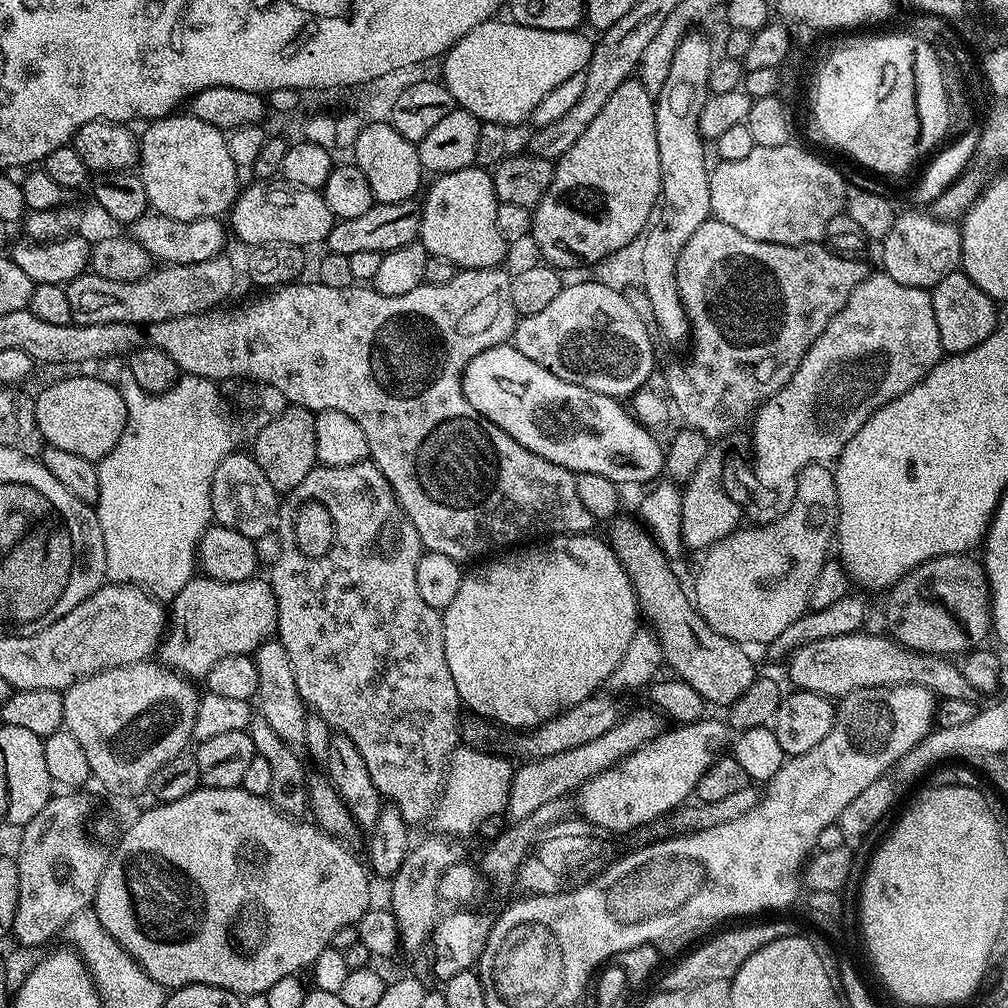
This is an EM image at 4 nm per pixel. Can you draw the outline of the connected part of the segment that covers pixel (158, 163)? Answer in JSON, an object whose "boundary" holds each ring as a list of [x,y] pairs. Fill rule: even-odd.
{"boundary":[[[187,114],[164,116],[160,120],[151,121],[145,128],[148,129],[144,133],[141,131],[138,136],[140,141],[138,175],[146,186],[151,211],[181,222],[211,216],[223,217],[223,212],[225,215],[236,203],[238,195],[238,187],[236,188],[238,169],[234,158],[230,158],[227,135],[219,128],[210,126],[210,122],[202,122]]]}

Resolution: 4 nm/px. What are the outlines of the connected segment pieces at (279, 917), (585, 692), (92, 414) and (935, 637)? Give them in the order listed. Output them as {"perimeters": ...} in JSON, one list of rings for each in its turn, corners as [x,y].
{"perimeters":[[[[205,788],[186,794],[186,798],[178,798],[178,802],[169,804],[157,803],[156,808],[148,808],[128,829],[116,848],[111,853],[106,870],[98,882],[98,890],[94,897],[94,911],[98,922],[105,928],[106,934],[116,940],[122,950],[136,960],[141,970],[165,990],[185,988],[191,984],[205,984],[234,992],[241,998],[258,997],[270,990],[276,982],[287,976],[295,976],[311,969],[318,954],[330,947],[335,932],[342,926],[357,924],[373,903],[372,892],[368,889],[369,869],[365,861],[360,860],[347,848],[347,843],[331,836],[316,827],[315,823],[304,818],[284,816],[265,797],[250,794],[239,788]]],[[[596,534],[554,536],[543,542],[533,543],[536,544],[533,548],[524,546],[519,550],[505,551],[484,562],[489,562],[489,564],[481,563],[476,566],[481,566],[481,568],[474,569],[472,573],[469,571],[465,575],[462,586],[458,586],[458,594],[455,595],[454,602],[450,602],[450,606],[443,609],[442,615],[444,617],[446,666],[450,666],[450,678],[454,678],[454,686],[460,695],[460,703],[467,711],[468,708],[472,711],[469,713],[496,726],[501,724],[504,728],[531,730],[545,724],[550,718],[578,706],[578,702],[597,695],[607,685],[610,674],[614,674],[618,662],[622,662],[622,654],[626,654],[626,646],[630,646],[630,638],[634,638],[638,627],[638,609],[636,595],[626,570],[620,565],[620,559],[616,557],[611,543],[601,540],[596,537]]],[[[72,376],[44,388],[34,396],[36,402],[36,432],[44,435],[45,445],[53,444],[58,450],[79,454],[98,462],[122,438],[126,426],[126,402],[115,383],[95,380],[92,376]]],[[[953,554],[950,556],[935,556],[934,559],[928,560],[925,564],[916,565],[913,572],[908,572],[897,584],[893,584],[888,596],[888,628],[891,639],[897,644],[904,645],[905,648],[913,648],[916,652],[926,652],[929,654],[952,654],[948,652],[967,653],[969,650],[975,650],[985,643],[984,639],[990,636],[992,632],[992,595],[988,589],[988,575],[984,572],[984,565],[979,559],[975,560],[972,554]]]]}

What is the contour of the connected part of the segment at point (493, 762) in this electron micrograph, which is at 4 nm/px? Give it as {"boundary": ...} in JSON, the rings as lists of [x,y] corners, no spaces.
{"boundary":[[[462,746],[453,753],[448,779],[432,818],[437,826],[435,829],[441,835],[454,838],[465,838],[470,833],[473,835],[479,831],[483,819],[501,815],[507,809],[514,766],[506,759],[487,752]]]}

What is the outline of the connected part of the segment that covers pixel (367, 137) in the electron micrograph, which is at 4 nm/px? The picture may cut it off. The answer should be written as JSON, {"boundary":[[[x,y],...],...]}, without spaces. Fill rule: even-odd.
{"boundary":[[[390,122],[366,124],[356,136],[354,163],[362,170],[362,174],[366,174],[373,201],[389,204],[413,199],[417,195],[415,192],[421,191],[420,179],[426,176],[424,167],[420,165],[419,147],[413,141],[402,138],[402,134],[398,134]]]}

